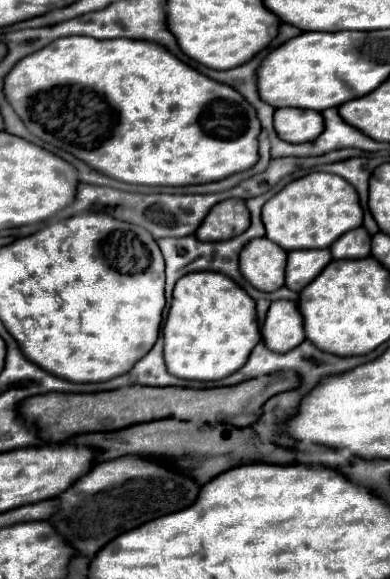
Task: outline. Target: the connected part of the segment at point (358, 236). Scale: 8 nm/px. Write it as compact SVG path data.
M358 227L336 239L330 251L334 259L362 259L370 255L370 241L370 233L364 227Z

